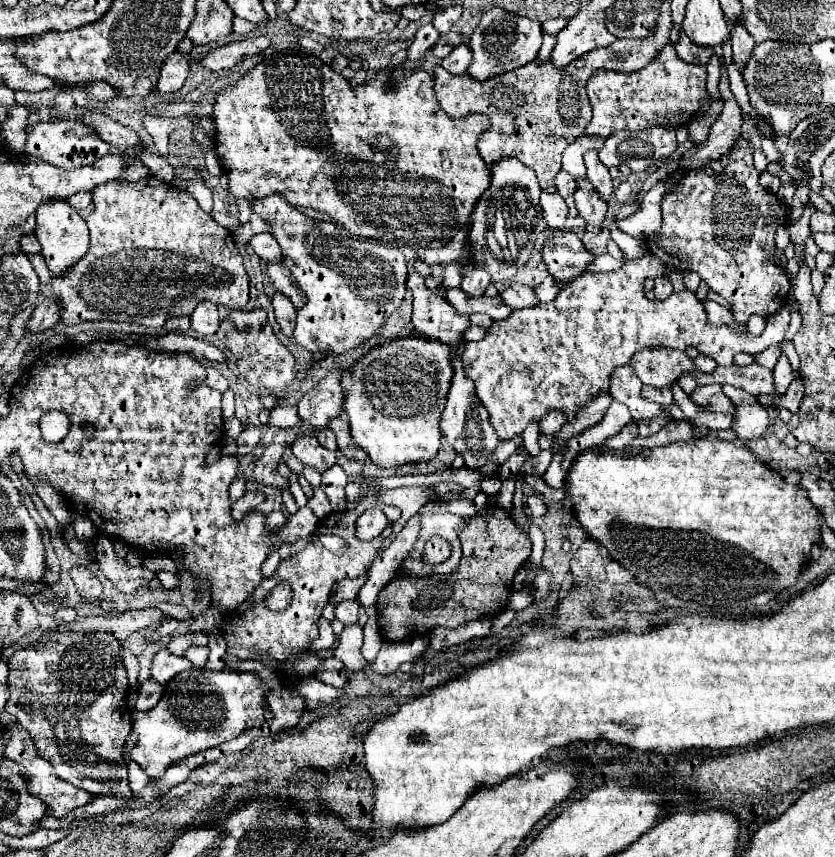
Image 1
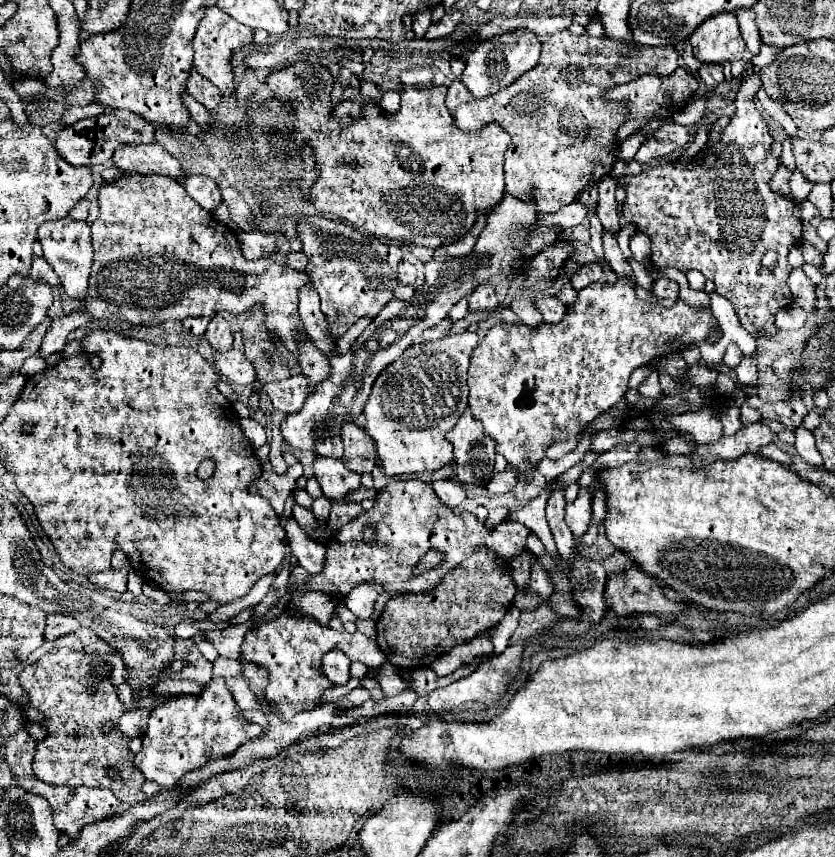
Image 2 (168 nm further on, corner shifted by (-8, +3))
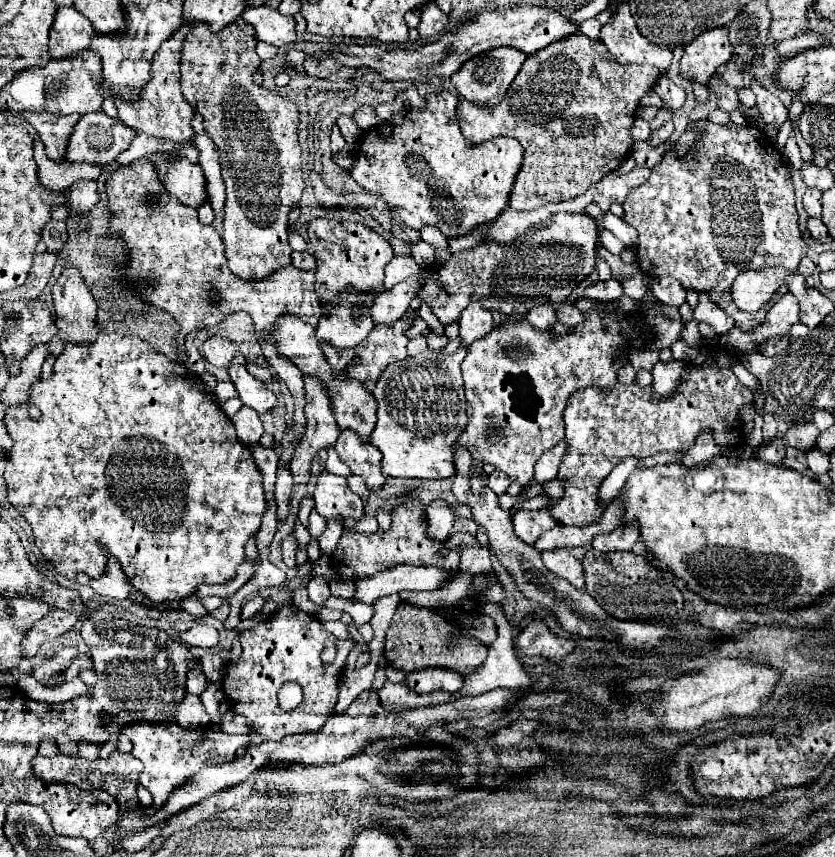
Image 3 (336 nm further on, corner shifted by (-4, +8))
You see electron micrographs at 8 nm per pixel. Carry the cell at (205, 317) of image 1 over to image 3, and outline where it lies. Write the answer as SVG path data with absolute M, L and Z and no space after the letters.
M211 336L205 344L203 344L203 356L209 364L213 366L229 366L231 360L237 354L237 348L231 340L221 338L221 336Z

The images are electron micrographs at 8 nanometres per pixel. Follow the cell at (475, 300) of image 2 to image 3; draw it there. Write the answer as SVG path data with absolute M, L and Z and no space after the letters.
M473 300L461 314L459 320L459 336L461 336L461 344L469 346L473 340L489 334L489 330L493 330L493 318L491 314L481 306L481 302Z

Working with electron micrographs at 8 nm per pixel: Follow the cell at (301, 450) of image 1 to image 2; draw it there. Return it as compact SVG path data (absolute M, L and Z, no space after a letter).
M315 455L313 469L325 497L343 499L351 489L361 487L361 477L345 467L345 459Z

